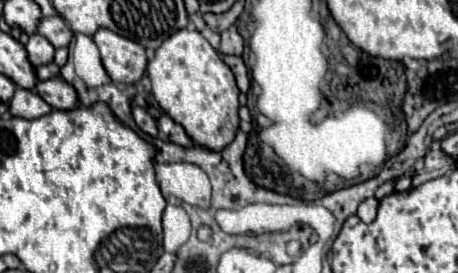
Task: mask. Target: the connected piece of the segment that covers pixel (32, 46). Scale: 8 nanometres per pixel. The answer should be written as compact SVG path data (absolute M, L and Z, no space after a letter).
M34 33L30 35L28 43L26 43L26 51L28 51L28 59L34 67L42 67L42 65L48 65L54 61L54 47L40 35L40 33Z

